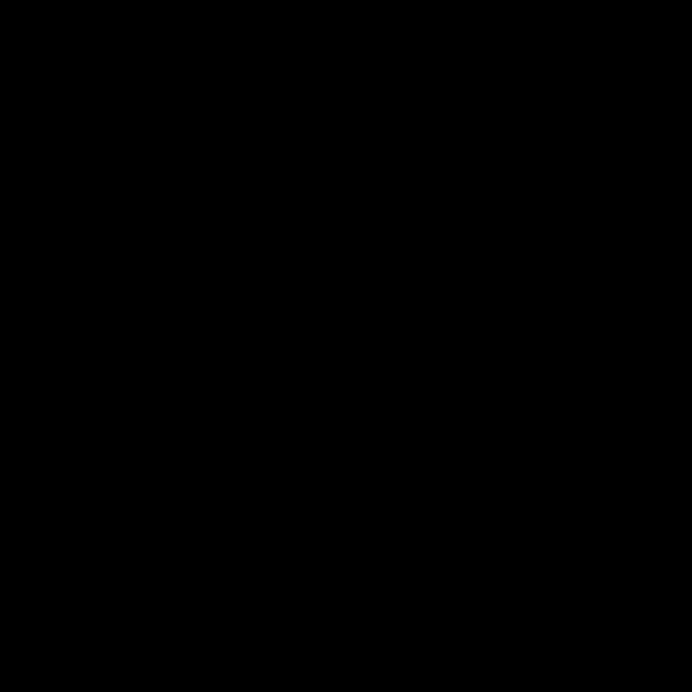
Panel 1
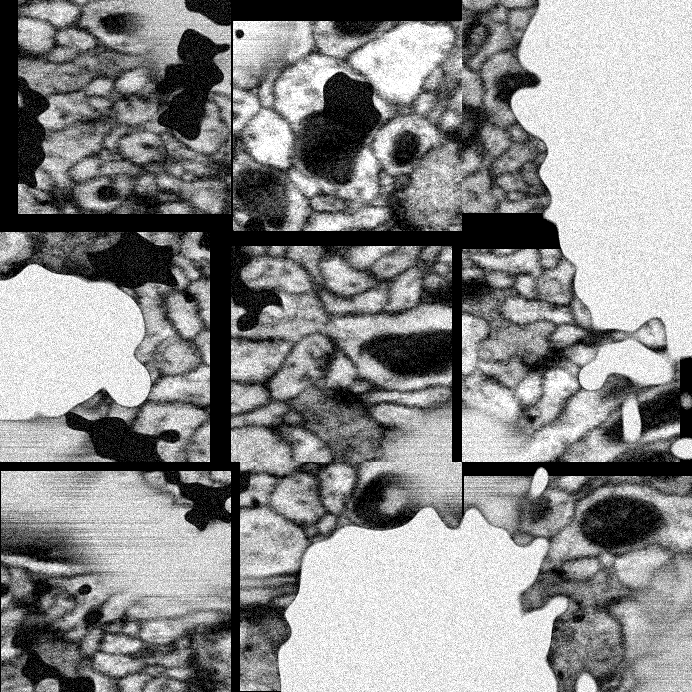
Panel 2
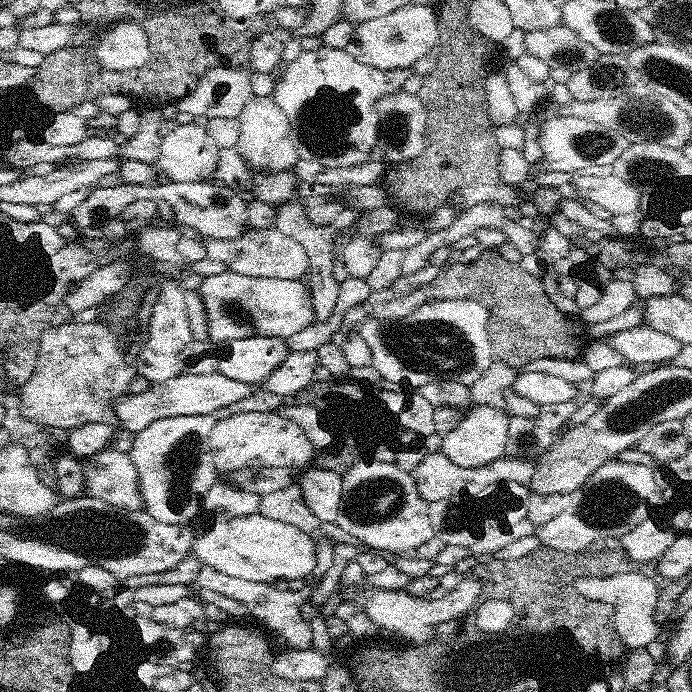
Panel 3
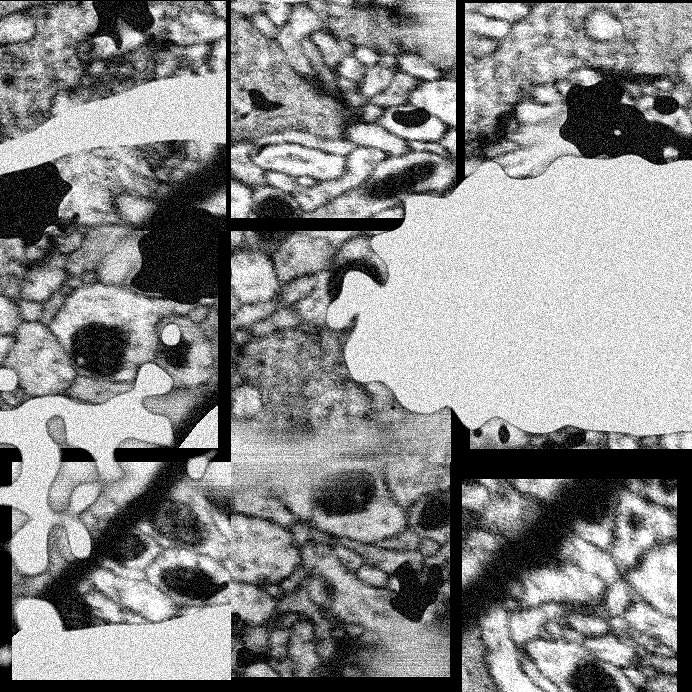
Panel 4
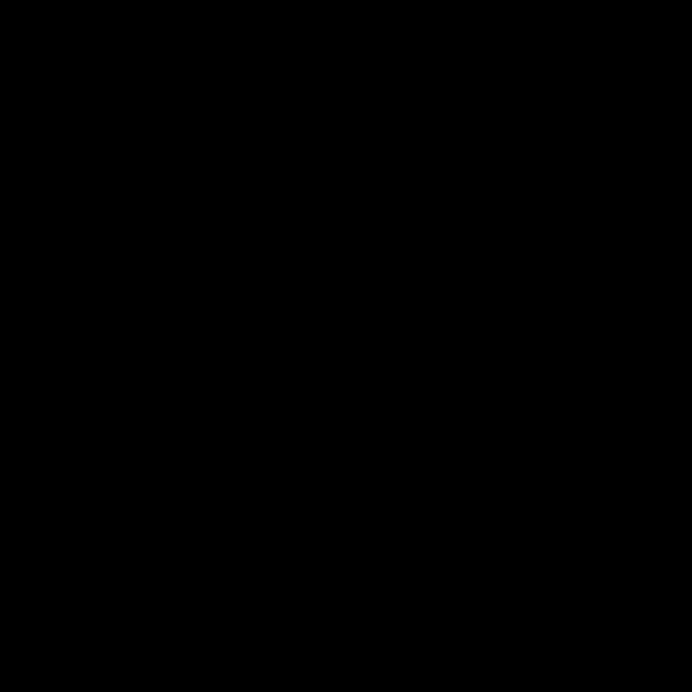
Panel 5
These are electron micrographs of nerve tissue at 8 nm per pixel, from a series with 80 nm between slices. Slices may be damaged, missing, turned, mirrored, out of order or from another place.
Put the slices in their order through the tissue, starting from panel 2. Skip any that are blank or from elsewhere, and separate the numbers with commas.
2, 3, 4

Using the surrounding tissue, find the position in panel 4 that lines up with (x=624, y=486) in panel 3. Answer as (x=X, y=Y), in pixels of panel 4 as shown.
(x=373, y=268)

